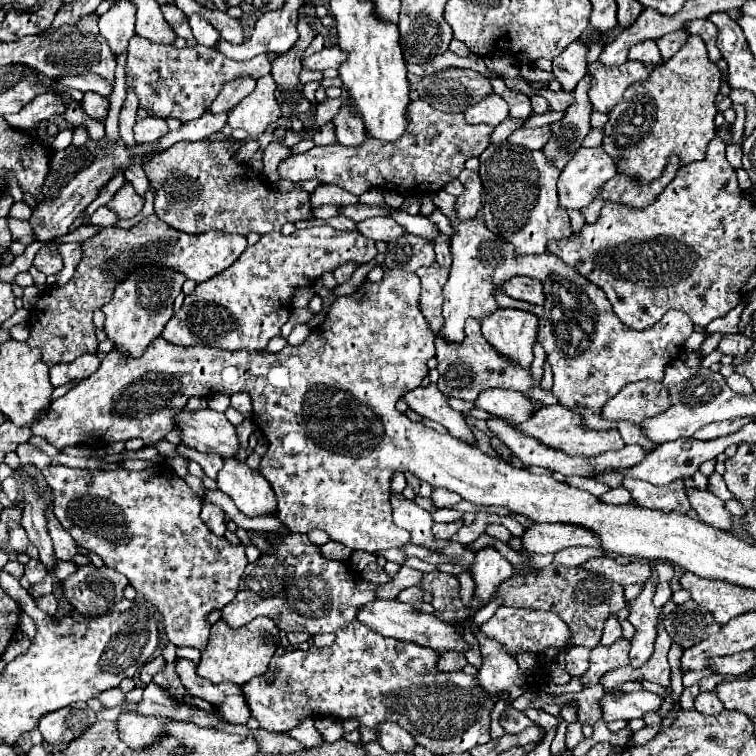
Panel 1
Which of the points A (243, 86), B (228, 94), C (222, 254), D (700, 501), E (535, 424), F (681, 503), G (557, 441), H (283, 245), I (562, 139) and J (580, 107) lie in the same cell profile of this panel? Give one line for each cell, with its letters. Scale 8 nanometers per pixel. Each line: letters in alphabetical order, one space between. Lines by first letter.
A B
C
D
E G
F
H
I J

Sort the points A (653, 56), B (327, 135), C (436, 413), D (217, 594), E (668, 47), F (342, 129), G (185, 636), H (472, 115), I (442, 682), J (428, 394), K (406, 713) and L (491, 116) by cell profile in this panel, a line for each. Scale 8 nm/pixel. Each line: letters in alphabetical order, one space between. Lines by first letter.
A
B
C J
D G
E
F
H L
I K

